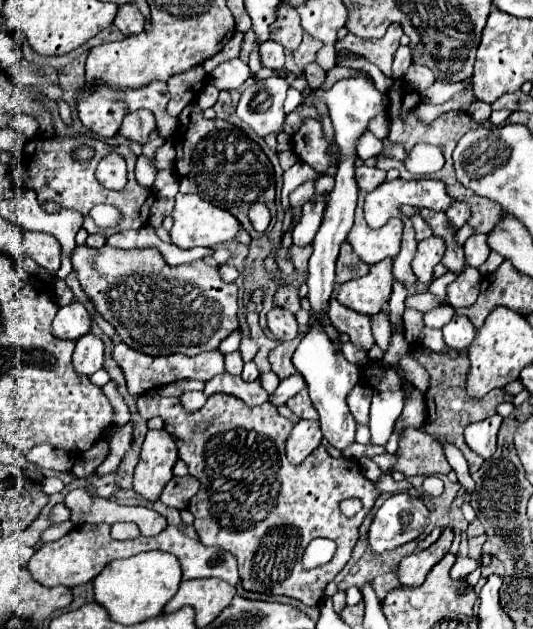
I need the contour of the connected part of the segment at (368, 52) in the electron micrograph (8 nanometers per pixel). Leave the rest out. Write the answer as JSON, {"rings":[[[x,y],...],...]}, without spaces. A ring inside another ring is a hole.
{"rings":[[[397,23],[388,26],[386,34],[382,38],[356,38],[354,34],[346,34],[346,38],[336,42],[336,50],[346,48],[350,52],[356,52],[364,56],[366,60],[374,62],[386,76],[392,76],[392,58],[396,48],[400,46],[400,39],[404,34],[402,27]]]}

